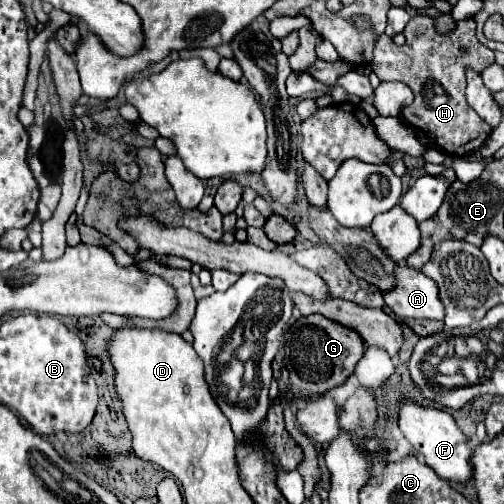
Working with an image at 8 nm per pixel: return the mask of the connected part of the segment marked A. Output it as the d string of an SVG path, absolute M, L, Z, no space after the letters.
M398 262L398 288L384 294L386 306L406 320L444 320L444 304L432 278Z

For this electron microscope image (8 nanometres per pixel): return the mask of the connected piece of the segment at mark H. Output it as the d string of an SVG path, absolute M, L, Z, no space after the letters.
M416 16L404 28L406 44L396 46L392 38L382 34L374 44L374 58L370 62L380 80L398 80L412 88L416 98L402 110L402 118L422 130L434 146L442 148L450 156L466 156L478 150L492 132L492 126L486 124L474 108L470 108L464 96L466 66L482 72L494 62L494 52L478 42L474 28L474 18L466 18L456 22L454 32L442 36L434 30L434 20L430 16Z

